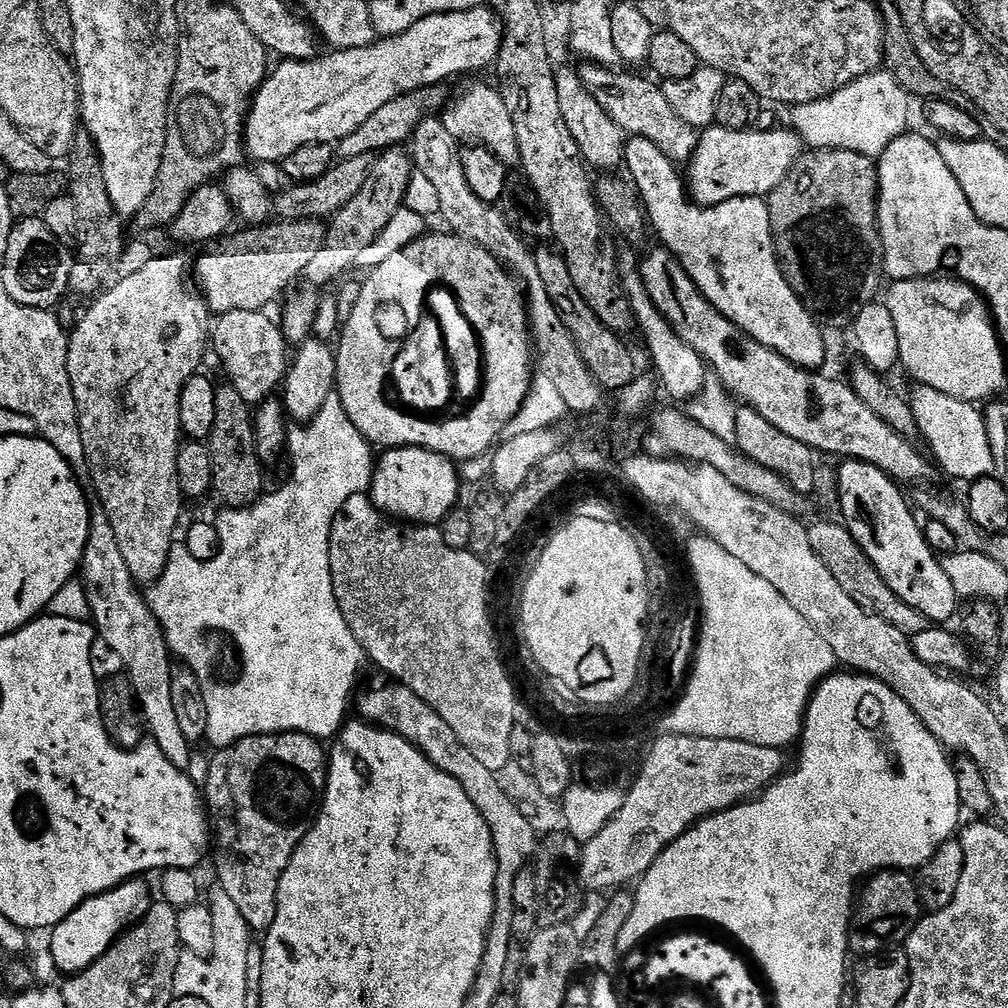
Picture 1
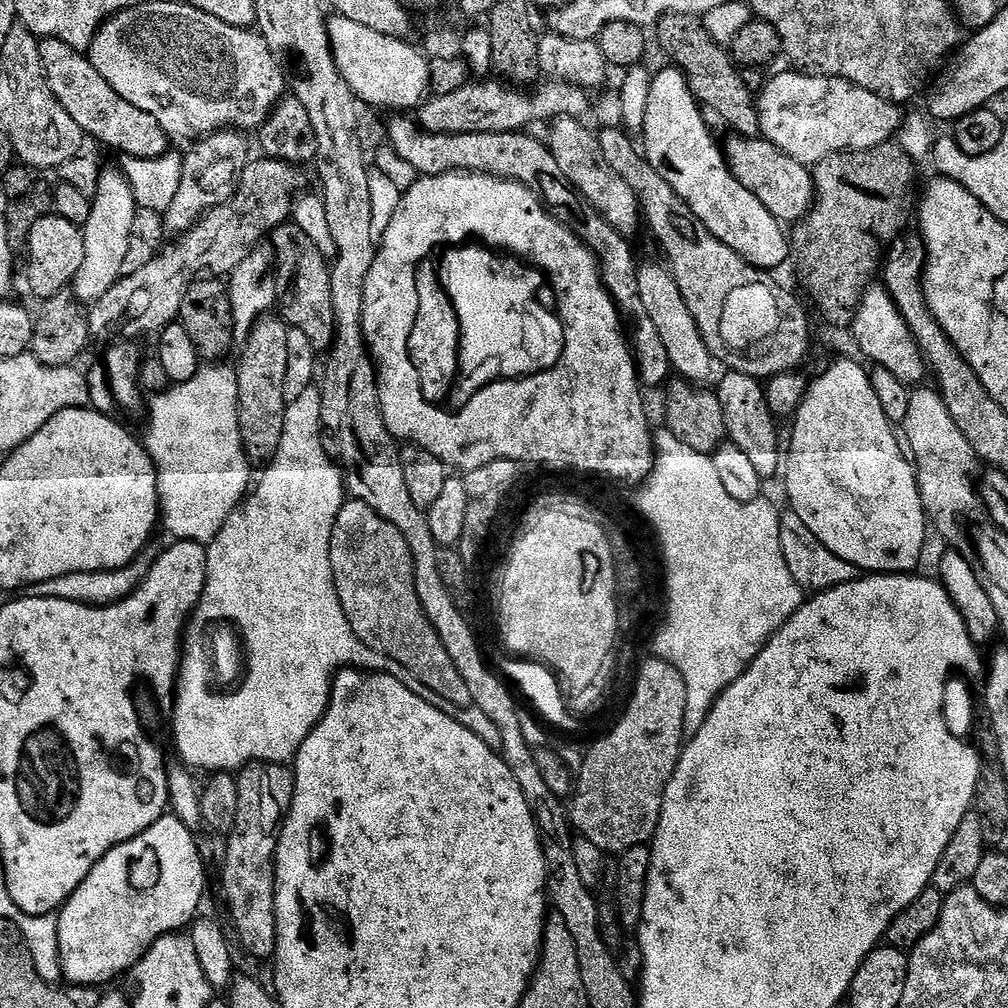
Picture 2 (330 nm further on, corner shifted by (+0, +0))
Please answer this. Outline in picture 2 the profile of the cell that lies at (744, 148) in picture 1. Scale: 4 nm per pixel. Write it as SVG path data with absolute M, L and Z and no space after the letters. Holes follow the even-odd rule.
M799 70L780 72L765 83L758 95L760 109L760 131L763 139L768 140L778 150L790 154L799 164L816 165L822 158L835 152L857 152L870 150L879 144L887 144L899 133L902 112L897 105L870 94L862 86L852 84L849 80L833 76L809 76Z

